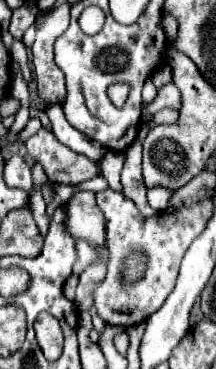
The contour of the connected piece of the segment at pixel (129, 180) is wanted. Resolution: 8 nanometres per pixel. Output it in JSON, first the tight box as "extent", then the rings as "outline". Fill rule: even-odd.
{"extent":[121,142,156,216],"outline":[[[132,142],[132,146],[126,150],[124,156],[124,170],[121,173],[122,194],[130,198],[136,208],[144,216],[154,216],[156,210],[150,208],[147,200],[147,190],[144,180],[142,180],[142,142]]]}

